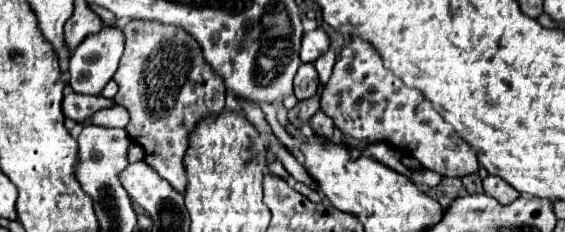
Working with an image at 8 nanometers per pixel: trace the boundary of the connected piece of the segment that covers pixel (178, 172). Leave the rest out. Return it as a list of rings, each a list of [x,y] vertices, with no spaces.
[[[134,20],[124,26],[124,36],[126,48],[114,74],[120,92],[114,100],[130,112],[126,132],[144,148],[144,160],[184,192],[188,186],[184,170],[188,138],[200,120],[220,116],[224,110],[224,82],[204,62],[198,42],[176,26]]]

